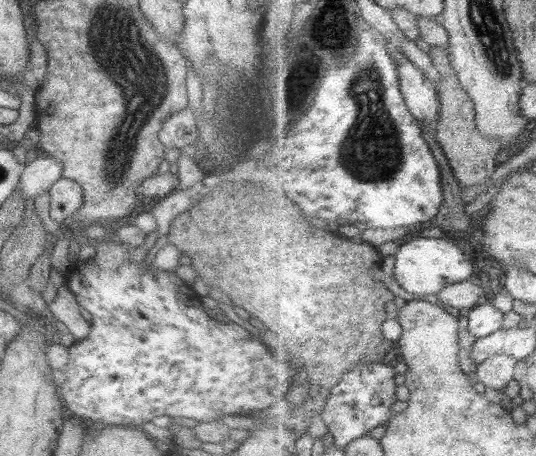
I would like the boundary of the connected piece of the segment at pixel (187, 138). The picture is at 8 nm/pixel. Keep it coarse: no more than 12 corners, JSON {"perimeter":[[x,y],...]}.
{"perimeter":[[189,105],[169,116],[158,131],[165,149],[193,144],[195,116]]}

